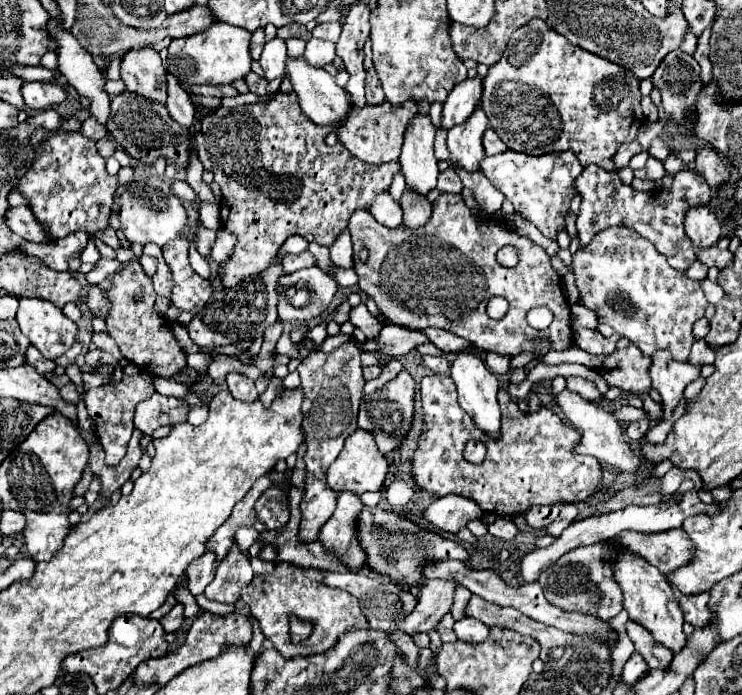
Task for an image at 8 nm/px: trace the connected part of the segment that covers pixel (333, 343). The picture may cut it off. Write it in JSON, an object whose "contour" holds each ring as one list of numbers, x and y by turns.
{"contour":[[339,332,337,336,327,336,327,340,323,342,323,346,321,346,321,348,317,348,317,346,313,346,311,342,305,342,305,340,303,340,303,344,305,344,305,346,309,346,311,350,323,350,323,352,331,352,333,348,341,346,345,340,355,340,355,338,353,338,353,336,347,336,347,334,343,334,343,332]]}

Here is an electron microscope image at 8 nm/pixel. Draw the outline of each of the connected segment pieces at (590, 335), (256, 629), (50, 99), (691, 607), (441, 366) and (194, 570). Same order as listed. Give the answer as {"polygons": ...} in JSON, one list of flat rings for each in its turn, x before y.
{"polygons":[[[575,326,573,340,575,340,575,346,579,346,581,350,599,356,599,354,611,354,615,350,615,342,619,340,619,336,613,334,611,338,605,338,597,330,587,330,587,328]],[[249,613,247,617,251,620,251,624,253,624,253,637,247,646,247,650,250,653,259,653,265,638,259,622,256,622,257,620,251,615,251,613]],[[25,82,21,94,29,110,43,110,47,106,61,104,65,100,63,86,53,82]],[[673,586,673,594,677,596,677,602,683,610,683,616,687,622,691,622,695,628,703,628,705,624,709,624,709,620,713,618,707,602,709,602,709,592,701,592,701,594,681,594,675,586]],[[423,356,423,362,433,374,449,374,449,360,445,356]],[[209,550,203,556,199,556,197,560,193,560,193,564,189,564,189,568,187,568,187,576,189,576,189,592,193,596,203,594,205,586,215,576,215,570,213,570,213,552]]]}

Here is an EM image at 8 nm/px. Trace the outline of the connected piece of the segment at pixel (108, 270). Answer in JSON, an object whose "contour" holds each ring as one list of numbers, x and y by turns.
{"contour":[[99,260,97,264,95,264,95,268,87,274,87,282,91,282,91,284,99,284,99,282,103,282,107,276,111,276,111,274,115,274,115,270,121,270,123,268,123,264,119,262,119,260]]}

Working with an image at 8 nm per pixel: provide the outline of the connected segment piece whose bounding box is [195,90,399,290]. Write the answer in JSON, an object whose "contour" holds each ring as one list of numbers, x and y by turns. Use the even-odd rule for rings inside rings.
{"contour":[[293,90,289,94,277,92,275,100,267,104,219,108,201,120,201,130,195,136,197,156,203,168,213,172,215,182,221,186,221,224,237,238,231,256,219,264,217,272,217,280,225,290,233,288,249,276,267,270,279,246,283,246,283,242,293,234,301,234,309,242,331,246,337,236,347,230,349,216,355,210,369,210,375,202,375,196,389,190,393,176,399,172,399,162,387,162,379,166,367,164,355,158,343,144,327,146,327,134,329,132,325,132,325,128,317,128,317,124,303,116,297,102,297,94],[263,190,291,190,291,202,269,196]]}

